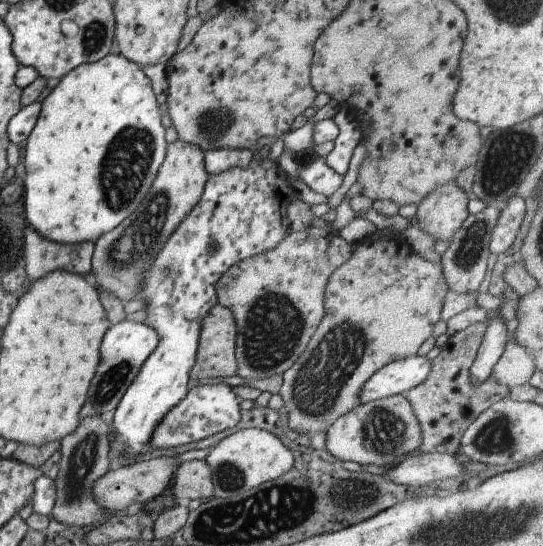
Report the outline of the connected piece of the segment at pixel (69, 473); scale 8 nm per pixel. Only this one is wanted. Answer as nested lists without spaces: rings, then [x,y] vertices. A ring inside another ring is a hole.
[[[86,416],[81,419],[74,432],[70,432],[60,440],[60,460],[56,464],[54,480],[56,497],[49,518],[53,518],[60,524],[76,524],[88,530],[113,513],[100,506],[100,502],[96,502],[90,494],[94,480],[100,480],[110,470],[107,436],[108,426],[103,416]]]

